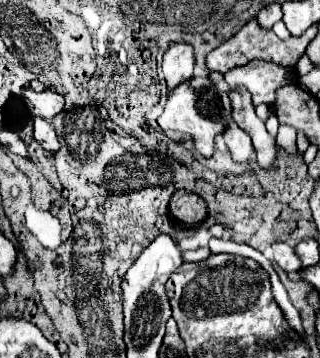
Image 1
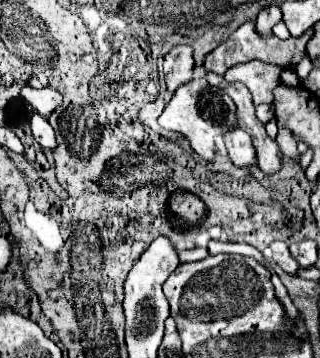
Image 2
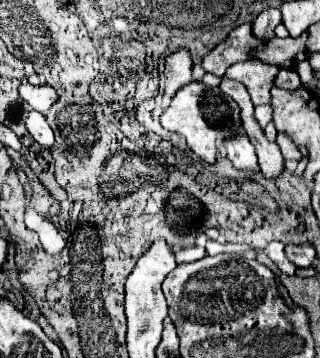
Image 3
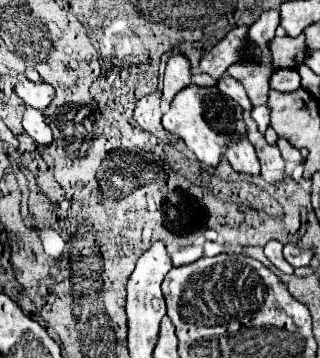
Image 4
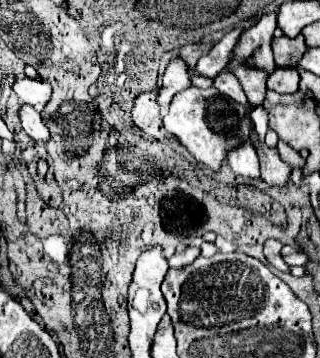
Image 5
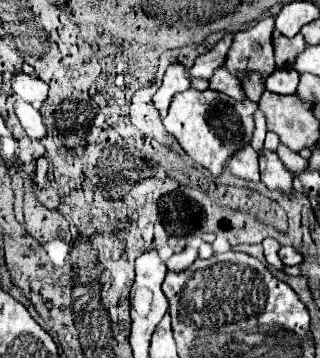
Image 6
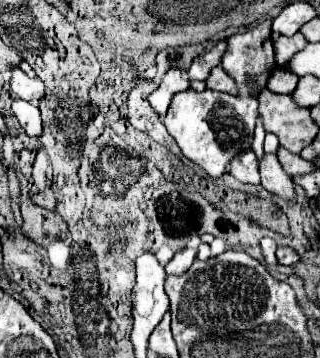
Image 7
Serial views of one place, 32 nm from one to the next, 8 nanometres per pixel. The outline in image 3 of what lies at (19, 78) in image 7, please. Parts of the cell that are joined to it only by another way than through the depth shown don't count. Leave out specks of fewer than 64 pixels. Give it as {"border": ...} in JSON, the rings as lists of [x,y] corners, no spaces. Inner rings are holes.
{"border":[[[22,80],[22,86],[20,86],[20,96],[38,112],[46,114],[56,102],[58,102],[58,92],[52,88],[52,86],[32,86],[28,84],[28,80]]]}

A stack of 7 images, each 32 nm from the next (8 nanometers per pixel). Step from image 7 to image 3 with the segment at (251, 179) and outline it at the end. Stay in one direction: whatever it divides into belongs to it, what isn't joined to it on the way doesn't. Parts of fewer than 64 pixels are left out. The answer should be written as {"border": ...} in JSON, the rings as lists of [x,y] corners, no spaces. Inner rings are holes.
{"border":[[[236,132],[236,134],[226,138],[226,152],[228,152],[228,158],[234,164],[234,168],[258,170],[254,146],[244,132]]]}

